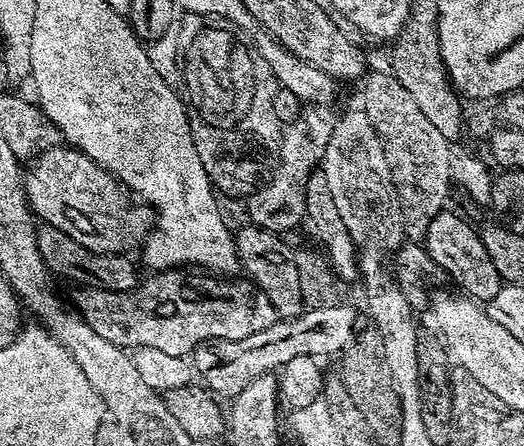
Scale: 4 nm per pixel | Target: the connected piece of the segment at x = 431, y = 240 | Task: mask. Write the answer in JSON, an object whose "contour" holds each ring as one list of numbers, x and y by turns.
{"contour":[[444,209,437,213,437,217,430,222,425,240,428,254,439,267,444,276,451,275,458,290,464,296,470,297,480,304,485,305,493,297,497,297,501,286,501,280,493,265,492,258,486,252,482,244,482,237,478,230,470,227,459,215,454,215,451,209]]}

